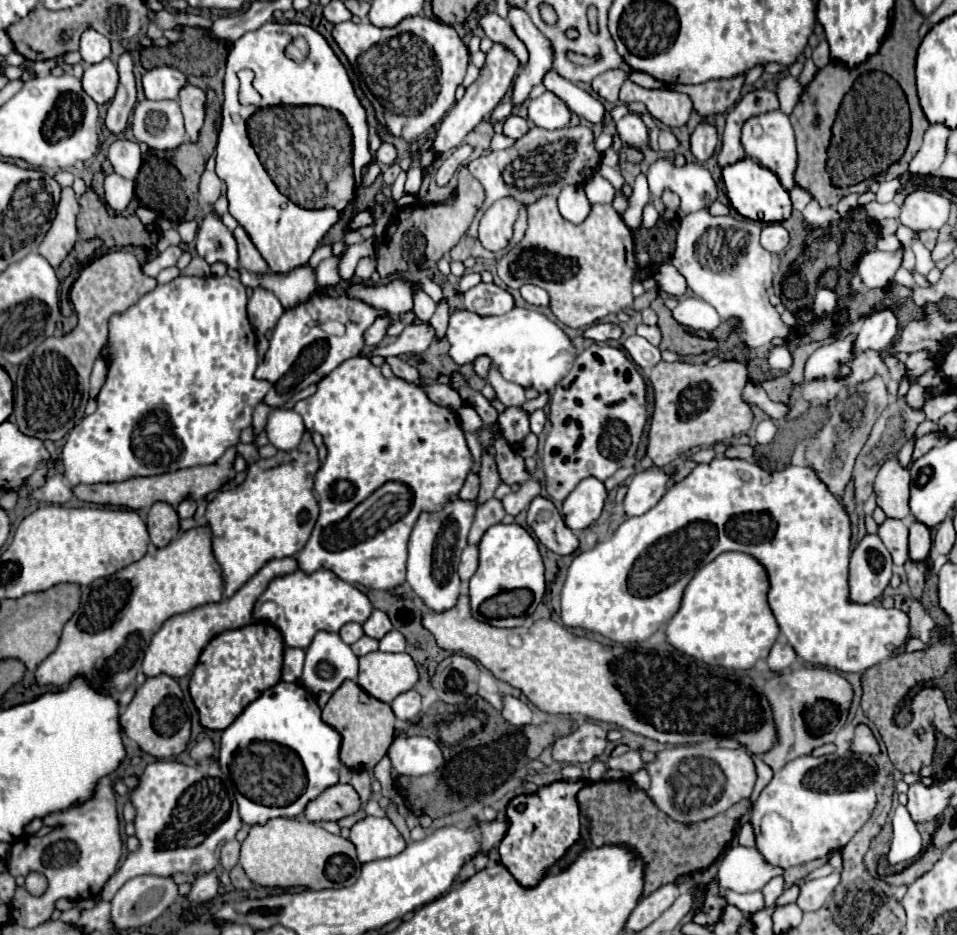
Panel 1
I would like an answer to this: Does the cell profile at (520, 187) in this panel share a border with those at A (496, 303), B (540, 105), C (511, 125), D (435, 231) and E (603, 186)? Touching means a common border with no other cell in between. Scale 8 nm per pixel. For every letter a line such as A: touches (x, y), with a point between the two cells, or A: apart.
A: apart
B: touches (549, 129)
C: touches (524, 133)
D: touches (476, 211)
E: touches (588, 177)

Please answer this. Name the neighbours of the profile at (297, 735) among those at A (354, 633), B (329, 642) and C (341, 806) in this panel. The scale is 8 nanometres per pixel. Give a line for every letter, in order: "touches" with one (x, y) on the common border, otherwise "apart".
A: apart
B: touches (307, 689)
C: touches (318, 795)

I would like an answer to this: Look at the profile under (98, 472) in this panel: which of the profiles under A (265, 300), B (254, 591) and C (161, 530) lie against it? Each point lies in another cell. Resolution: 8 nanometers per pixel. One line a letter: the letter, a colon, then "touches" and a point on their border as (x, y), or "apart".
A: touches (249, 320)
B: apart
C: apart

